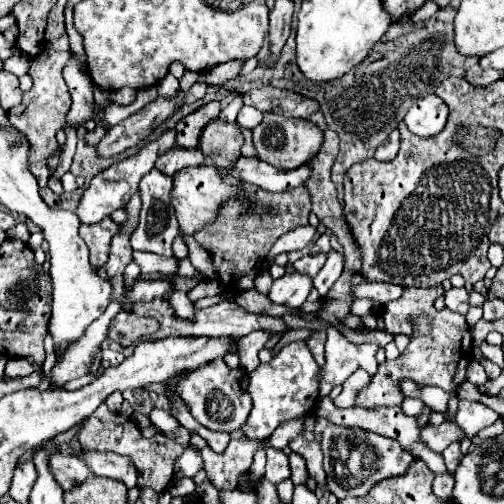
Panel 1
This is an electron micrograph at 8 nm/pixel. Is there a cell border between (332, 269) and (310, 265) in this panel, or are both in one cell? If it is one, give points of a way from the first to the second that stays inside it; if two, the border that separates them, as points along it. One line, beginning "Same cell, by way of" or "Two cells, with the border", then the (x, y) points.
Two cells, with the border (313, 279), (318, 275), (318, 272), (320, 272), (322, 266), (324, 266), (324, 264), (326, 263), (327, 255)

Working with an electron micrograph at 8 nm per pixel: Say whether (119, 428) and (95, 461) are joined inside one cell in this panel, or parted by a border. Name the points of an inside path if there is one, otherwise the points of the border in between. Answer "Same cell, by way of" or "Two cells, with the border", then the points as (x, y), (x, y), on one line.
Two cells, with the border (80, 448), (85, 451), (114, 452), (114, 454), (130, 458), (138, 471), (138, 487)

